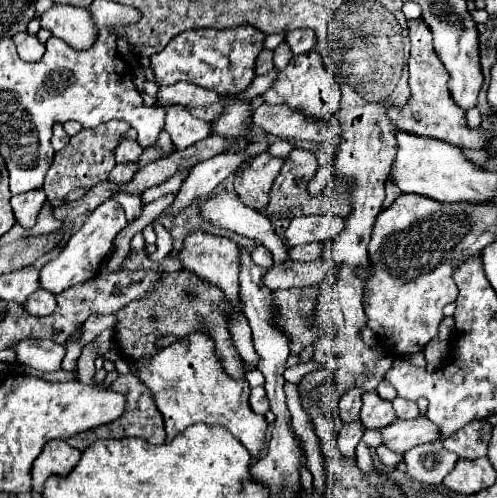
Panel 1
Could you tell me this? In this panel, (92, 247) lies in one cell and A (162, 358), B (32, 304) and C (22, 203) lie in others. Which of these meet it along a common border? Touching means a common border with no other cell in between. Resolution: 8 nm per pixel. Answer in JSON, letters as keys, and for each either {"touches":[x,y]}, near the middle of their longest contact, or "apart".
{"A":"apart","B":{"touches":[49,291]},"C":"apart"}

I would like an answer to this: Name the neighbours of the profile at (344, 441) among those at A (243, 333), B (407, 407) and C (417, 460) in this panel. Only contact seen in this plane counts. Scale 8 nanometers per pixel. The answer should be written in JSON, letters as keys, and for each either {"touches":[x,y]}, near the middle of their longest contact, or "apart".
{"A":"apart","B":"apart","C":"apart"}

